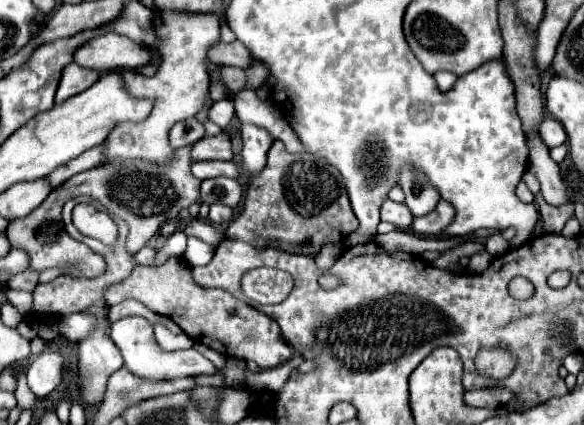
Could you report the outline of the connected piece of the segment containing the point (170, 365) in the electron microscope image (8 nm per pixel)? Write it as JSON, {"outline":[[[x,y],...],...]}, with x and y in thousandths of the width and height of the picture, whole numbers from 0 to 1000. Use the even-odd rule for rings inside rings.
{"outline":[[[214,746],[190,765],[190,798],[204,816],[214,864],[248,892],[296,892],[296,887],[337,887],[337,882],[365,882],[372,868],[358,845],[351,845],[337,821],[317,821],[317,826],[279,826],[265,793],[262,793],[262,765],[248,746]]]}

